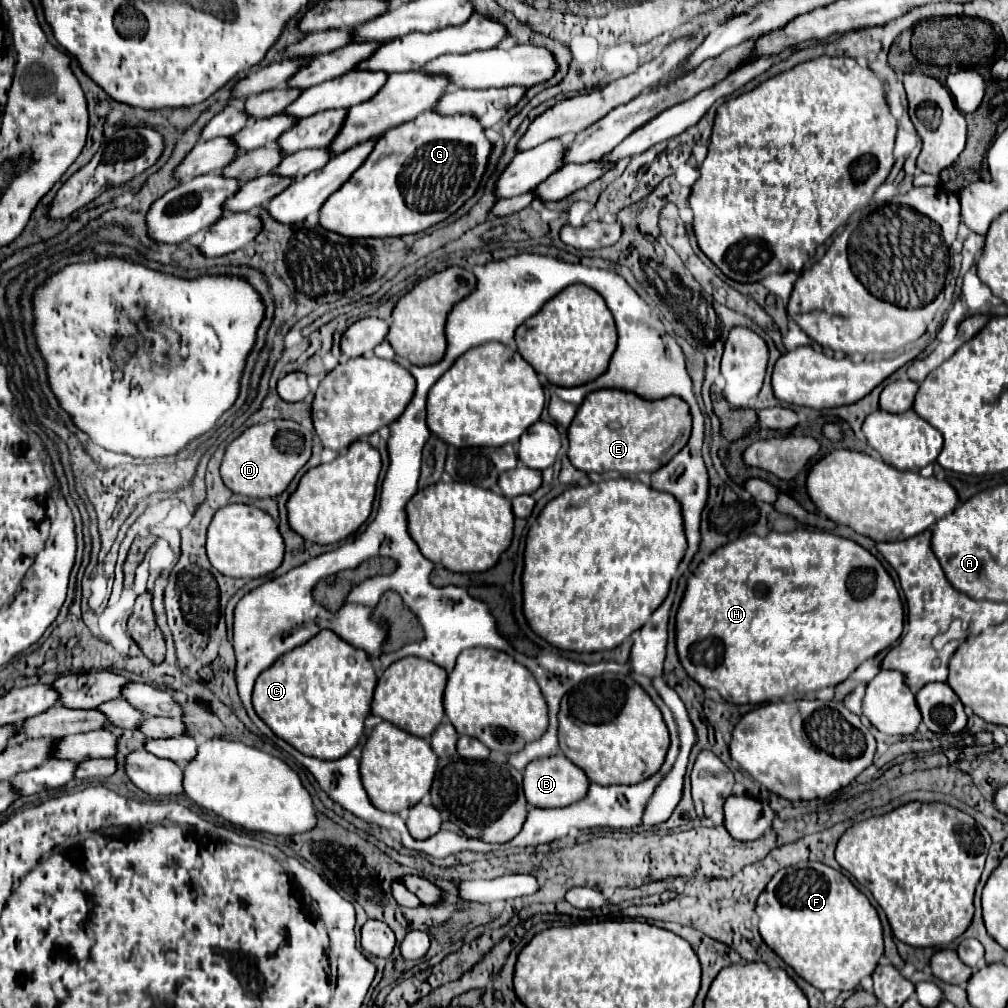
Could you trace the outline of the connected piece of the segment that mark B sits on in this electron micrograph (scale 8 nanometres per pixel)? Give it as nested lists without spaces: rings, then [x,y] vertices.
[[[556,753],[552,757],[542,757],[538,761],[532,761],[532,765],[526,765],[522,781],[526,801],[532,807],[568,807],[586,795],[588,785],[590,781],[584,775],[584,771],[576,767],[572,761],[568,761],[562,753]]]

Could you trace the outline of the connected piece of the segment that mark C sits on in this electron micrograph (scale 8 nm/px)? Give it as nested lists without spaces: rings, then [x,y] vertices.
[[[320,631],[304,645],[284,653],[284,657],[278,657],[268,671],[260,673],[254,685],[252,703],[258,717],[274,731],[274,735],[290,743],[294,749],[298,747],[300,753],[312,755],[316,759],[340,759],[352,747],[356,747],[362,737],[364,719],[370,715],[374,687],[376,673],[370,657],[364,651],[348,645],[344,639],[336,637],[336,633]]]

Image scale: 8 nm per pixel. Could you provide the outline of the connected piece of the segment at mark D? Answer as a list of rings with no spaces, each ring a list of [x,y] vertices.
[[[274,419],[274,421],[256,423],[226,447],[220,465],[222,481],[230,491],[240,495],[276,497],[290,485],[294,475],[310,459],[310,449],[312,449],[310,441],[312,441],[312,433],[306,431],[296,421]]]

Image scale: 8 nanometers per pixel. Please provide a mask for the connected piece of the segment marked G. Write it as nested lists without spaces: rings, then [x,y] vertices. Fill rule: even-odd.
[[[432,109],[424,111],[376,141],[368,159],[322,205],[318,223],[344,237],[398,237],[424,231],[474,195],[490,149],[482,125],[472,115],[440,117]]]

